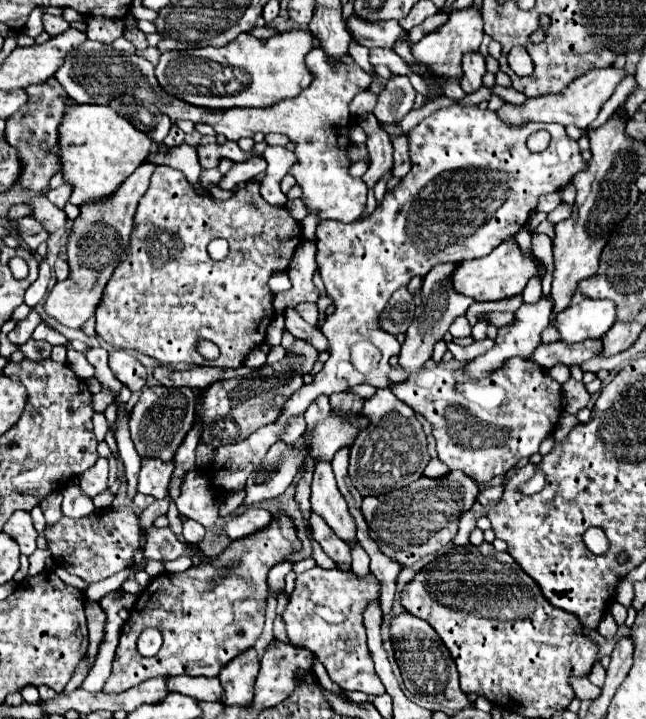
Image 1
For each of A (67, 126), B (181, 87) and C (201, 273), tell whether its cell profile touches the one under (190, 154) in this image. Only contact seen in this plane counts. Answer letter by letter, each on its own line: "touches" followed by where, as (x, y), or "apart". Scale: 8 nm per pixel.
A: touches (152, 153)
B: apart
C: touches (180, 171)

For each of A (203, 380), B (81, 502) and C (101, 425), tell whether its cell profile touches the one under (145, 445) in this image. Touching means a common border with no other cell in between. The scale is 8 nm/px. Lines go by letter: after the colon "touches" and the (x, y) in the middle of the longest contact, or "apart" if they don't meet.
A: touches (179, 387)
B: apart
C: apart

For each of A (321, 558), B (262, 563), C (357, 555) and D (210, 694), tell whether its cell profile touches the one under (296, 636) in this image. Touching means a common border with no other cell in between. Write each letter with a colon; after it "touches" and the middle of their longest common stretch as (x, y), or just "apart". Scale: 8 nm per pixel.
A: touches (326, 568)
B: apart
C: touches (358, 573)
D: apart

